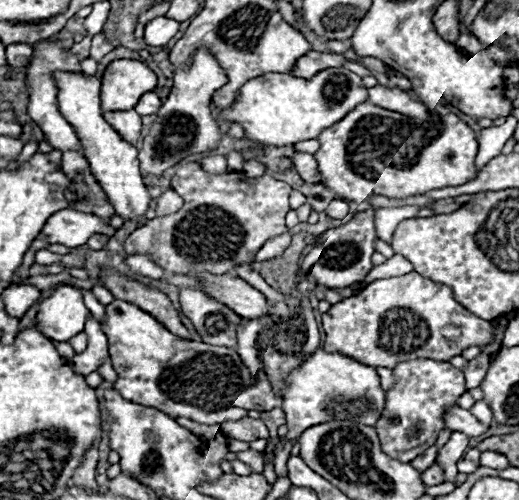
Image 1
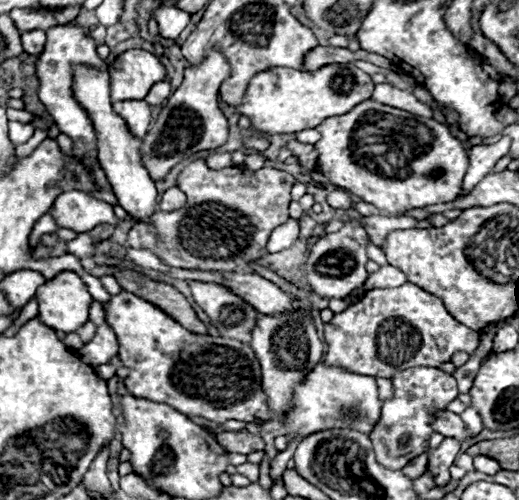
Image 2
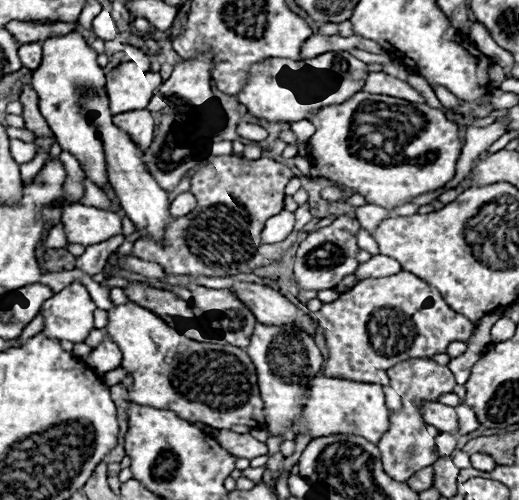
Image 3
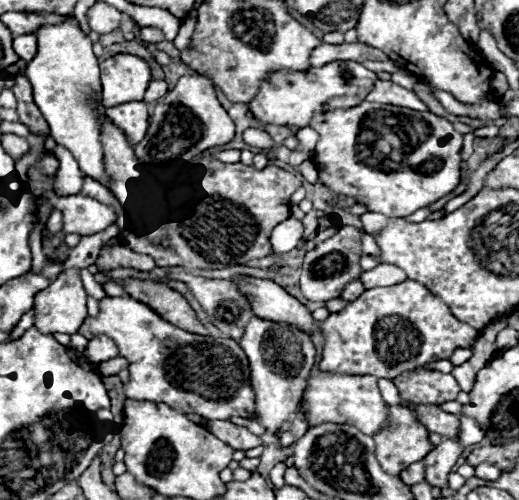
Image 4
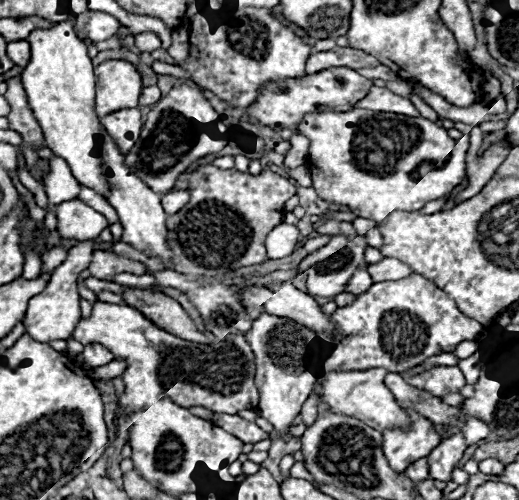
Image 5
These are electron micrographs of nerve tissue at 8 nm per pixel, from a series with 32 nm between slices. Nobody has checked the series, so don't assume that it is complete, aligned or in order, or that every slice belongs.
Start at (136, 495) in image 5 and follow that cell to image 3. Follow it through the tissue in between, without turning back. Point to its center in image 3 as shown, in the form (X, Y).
(132, 492)

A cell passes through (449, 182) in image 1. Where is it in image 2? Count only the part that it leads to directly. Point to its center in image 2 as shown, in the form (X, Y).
(427, 170)

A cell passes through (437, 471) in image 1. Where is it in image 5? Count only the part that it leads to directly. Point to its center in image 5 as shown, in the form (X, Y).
(432, 495)

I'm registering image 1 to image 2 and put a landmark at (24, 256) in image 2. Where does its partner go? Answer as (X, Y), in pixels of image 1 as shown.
(21, 271)

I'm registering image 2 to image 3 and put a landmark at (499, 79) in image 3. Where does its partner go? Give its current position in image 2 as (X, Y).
(507, 95)

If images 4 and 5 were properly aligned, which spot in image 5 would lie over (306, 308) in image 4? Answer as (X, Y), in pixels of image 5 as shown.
(313, 302)

